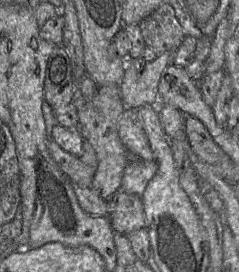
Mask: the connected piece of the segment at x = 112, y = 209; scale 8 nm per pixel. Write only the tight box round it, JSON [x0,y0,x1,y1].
[107,188,145,234]

